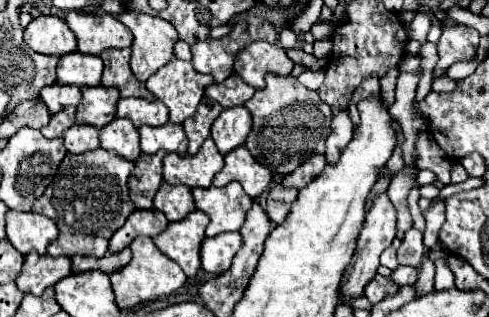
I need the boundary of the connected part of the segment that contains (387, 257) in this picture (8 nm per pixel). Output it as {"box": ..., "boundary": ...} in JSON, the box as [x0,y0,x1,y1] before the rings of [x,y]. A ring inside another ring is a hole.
{"box":[381,238,401,270],"boundary":[[[395,238],[391,246],[381,254],[381,264],[383,264],[383,266],[387,266],[389,270],[395,270],[395,268],[399,266],[399,264],[397,264],[397,256],[395,256],[395,252],[397,252],[399,244],[401,244],[401,240],[399,240],[399,238]]]}

